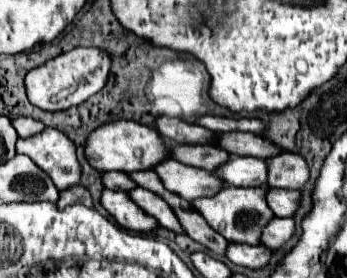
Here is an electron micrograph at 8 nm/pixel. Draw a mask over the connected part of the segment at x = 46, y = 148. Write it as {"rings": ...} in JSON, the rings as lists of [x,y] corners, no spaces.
{"rings":[[[45,128],[41,134],[17,140],[17,152],[29,156],[59,190],[75,186],[79,182],[79,162],[75,156],[75,144],[59,130]]]}

